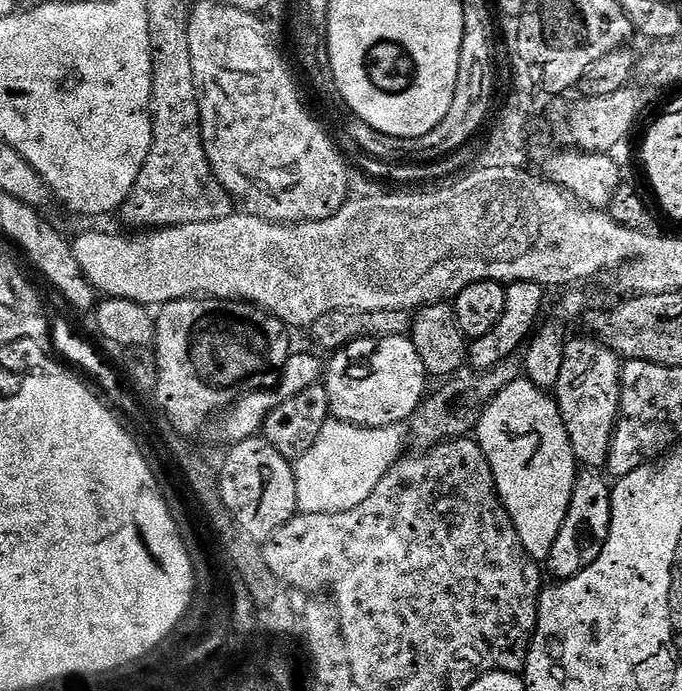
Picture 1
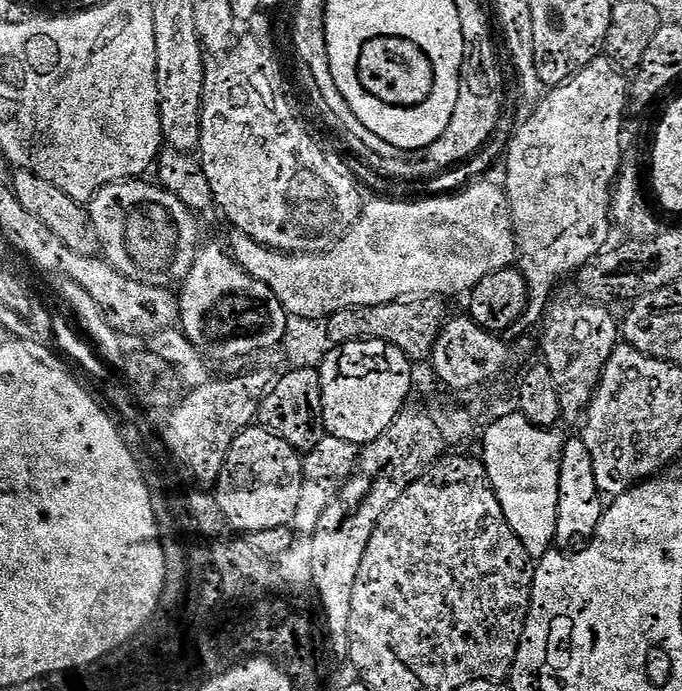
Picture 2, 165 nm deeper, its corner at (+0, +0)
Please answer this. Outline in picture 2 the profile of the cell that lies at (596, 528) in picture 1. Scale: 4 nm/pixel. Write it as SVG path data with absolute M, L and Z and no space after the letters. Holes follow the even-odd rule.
M582 438L565 439L560 450L555 543L564 550L587 544L598 530L605 507L605 497L598 490L598 478L594 478L594 458L590 458L590 450L586 450L586 442Z

